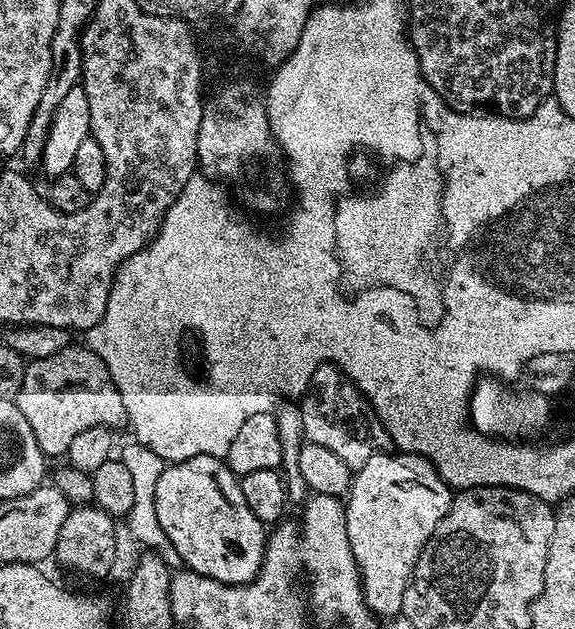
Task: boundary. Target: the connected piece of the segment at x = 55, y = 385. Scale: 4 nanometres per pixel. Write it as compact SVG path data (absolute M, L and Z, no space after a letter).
M71 345L60 353L52 353L52 357L29 360L16 402L20 413L28 417L28 425L32 425L32 433L36 433L36 441L47 457L65 456L72 437L84 433L84 429L118 429L127 422L124 401L108 373L106 361L85 345Z

